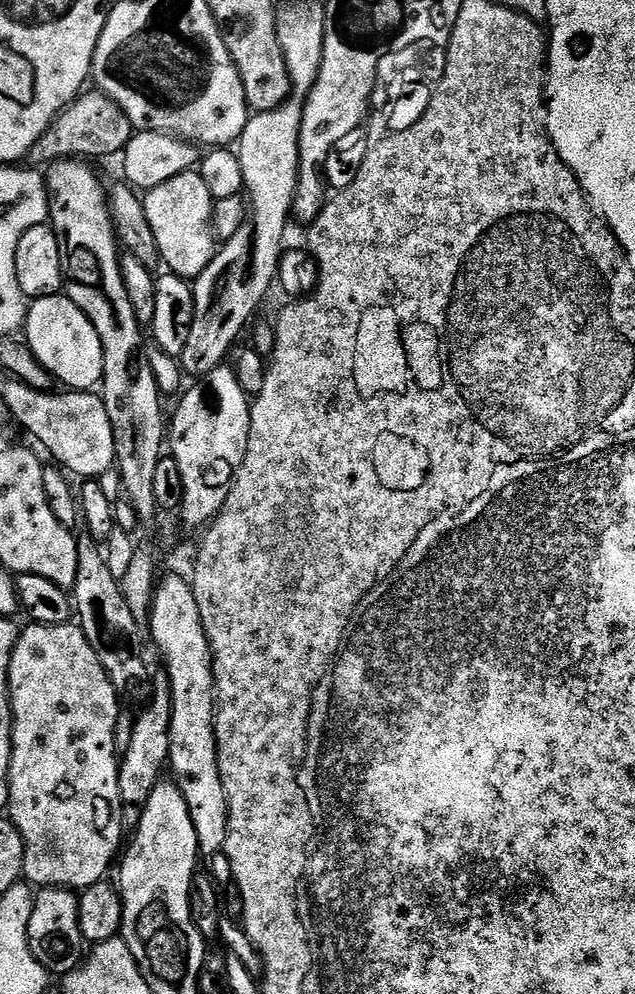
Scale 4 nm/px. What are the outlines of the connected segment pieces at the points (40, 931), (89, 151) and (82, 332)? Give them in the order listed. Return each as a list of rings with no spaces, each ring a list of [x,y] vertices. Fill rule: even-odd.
[[[40,888],[35,898],[28,927],[30,954],[53,977],[63,978],[80,967],[86,955],[86,941],[79,928],[80,896],[71,888]]]
[[[81,91],[80,95],[57,115],[52,125],[42,134],[42,138],[34,142],[34,146],[26,155],[29,165],[48,166],[65,158],[112,156],[115,152],[116,155],[123,153],[125,146],[134,135],[132,123],[105,92],[88,91]]]
[[[67,295],[42,296],[33,299],[26,308],[26,319],[22,329],[29,350],[42,367],[55,377],[65,389],[87,392],[95,389],[104,378],[104,355],[98,330],[74,306]]]

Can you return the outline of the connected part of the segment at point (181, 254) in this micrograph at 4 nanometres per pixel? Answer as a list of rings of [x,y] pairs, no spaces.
[[[199,171],[179,172],[156,188],[147,189],[143,197],[146,218],[157,239],[159,259],[168,263],[167,271],[174,276],[195,278],[210,266],[218,251],[218,240],[212,231],[214,201]]]

